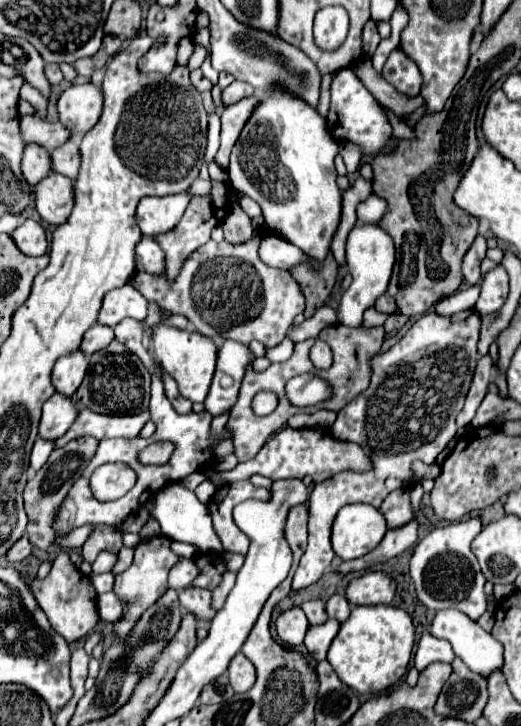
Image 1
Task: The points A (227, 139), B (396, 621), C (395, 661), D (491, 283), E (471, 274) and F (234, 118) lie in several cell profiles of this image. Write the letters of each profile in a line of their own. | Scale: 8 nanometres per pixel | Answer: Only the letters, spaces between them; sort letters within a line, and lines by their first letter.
A F
B C
D
E

